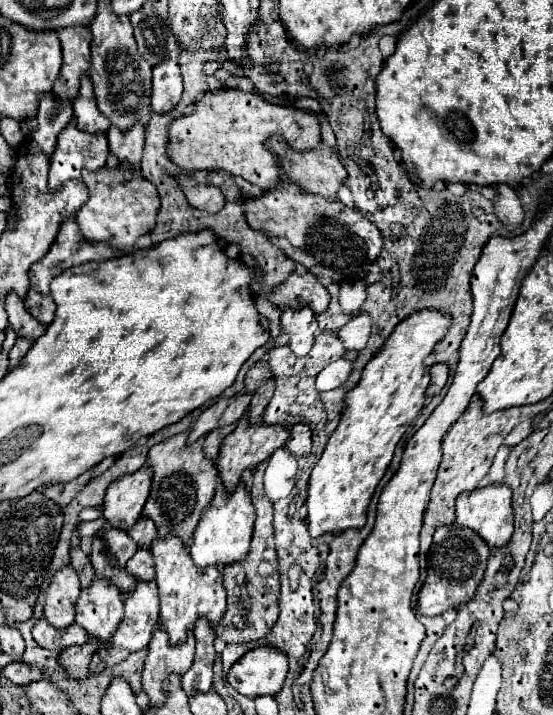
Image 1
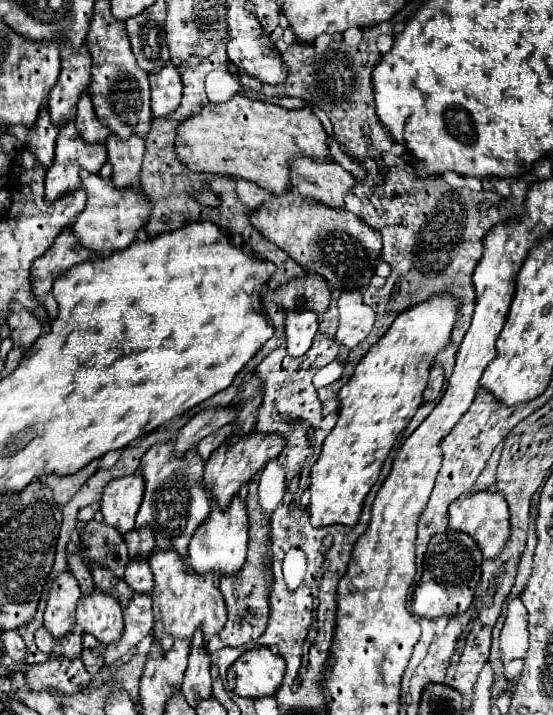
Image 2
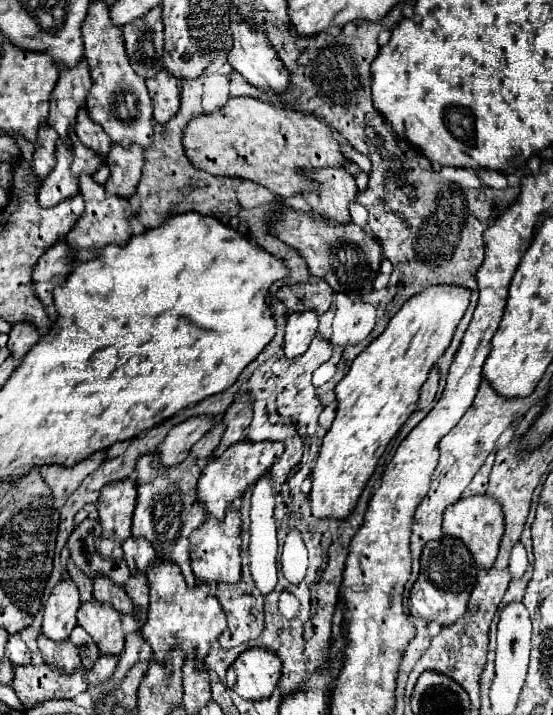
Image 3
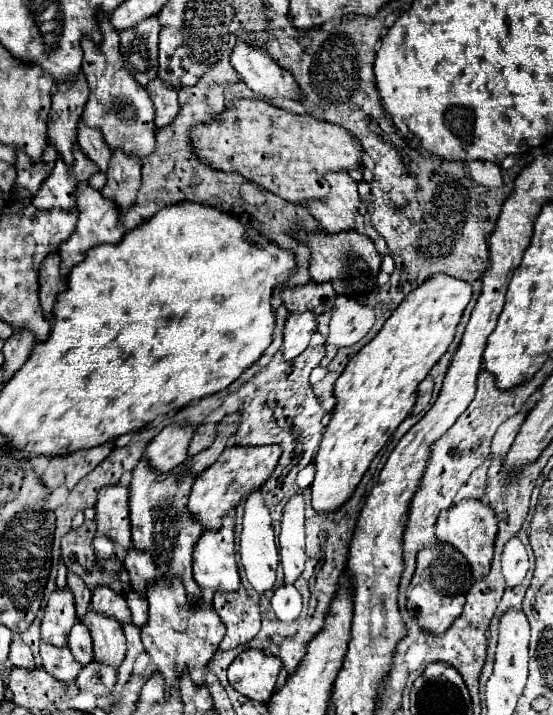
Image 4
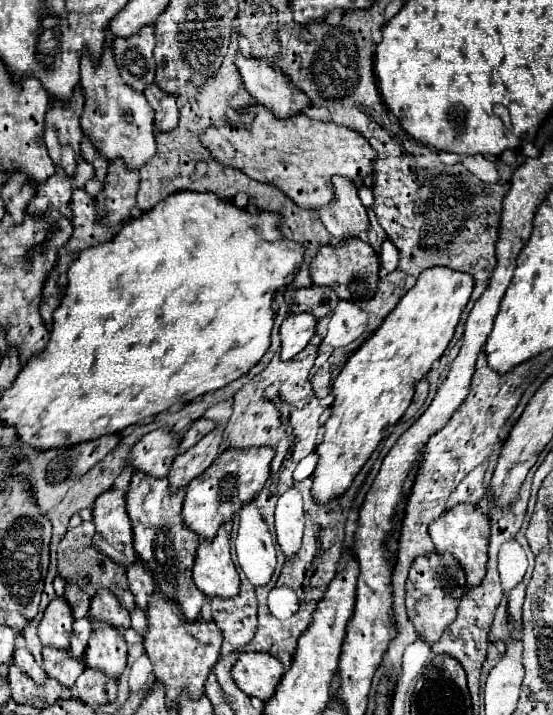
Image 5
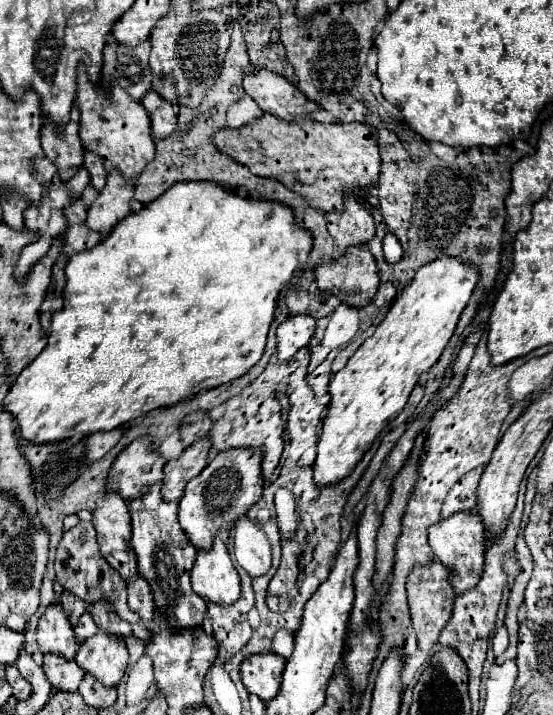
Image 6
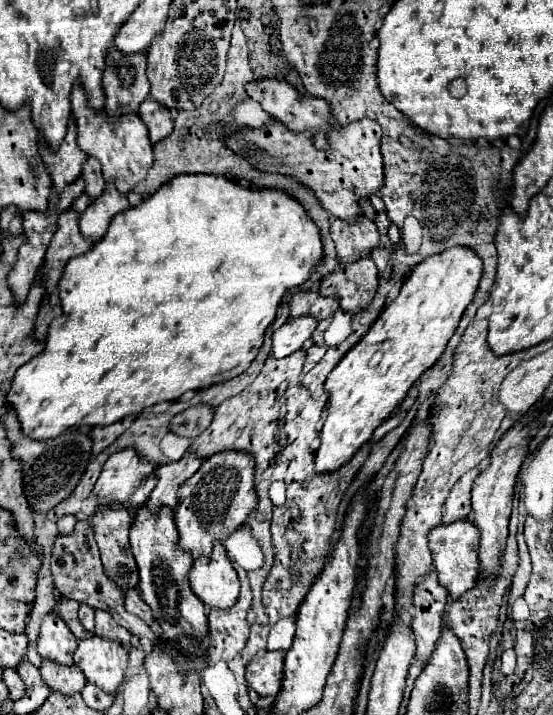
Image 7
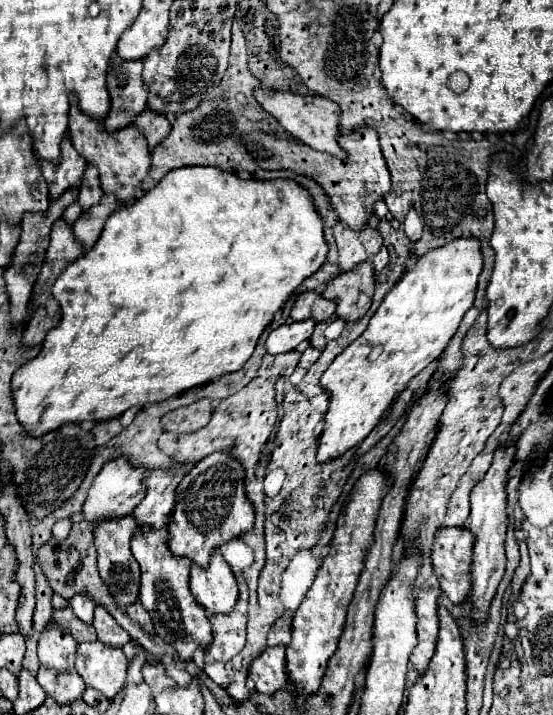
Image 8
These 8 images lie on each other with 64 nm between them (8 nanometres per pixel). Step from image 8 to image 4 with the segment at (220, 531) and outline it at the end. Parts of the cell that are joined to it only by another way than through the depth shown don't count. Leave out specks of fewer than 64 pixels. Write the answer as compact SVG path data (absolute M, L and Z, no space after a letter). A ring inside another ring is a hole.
M230 446L226 448L216 464L206 468L202 474L196 476L190 498L188 498L188 510L196 522L204 530L216 530L222 526L222 518L230 514L232 508L244 502L246 496L250 496L254 490L262 488L264 482L270 478L276 462L280 458L280 446Z

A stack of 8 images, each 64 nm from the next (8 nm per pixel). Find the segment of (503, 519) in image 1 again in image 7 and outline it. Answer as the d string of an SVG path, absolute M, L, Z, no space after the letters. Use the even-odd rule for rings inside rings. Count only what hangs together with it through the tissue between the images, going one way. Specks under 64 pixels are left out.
M460 520L454 524L440 524L436 526L430 536L430 550L434 558L434 568L438 574L440 584L448 590L452 600L458 600L464 592L468 592L478 578L478 540L480 532L472 528L468 520Z

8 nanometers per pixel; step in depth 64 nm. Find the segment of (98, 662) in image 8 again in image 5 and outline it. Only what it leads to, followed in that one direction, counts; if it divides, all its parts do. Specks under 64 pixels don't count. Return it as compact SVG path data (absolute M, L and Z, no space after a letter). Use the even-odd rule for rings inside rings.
M94 620L92 624L94 624L94 632L90 636L82 662L86 668L98 670L108 678L118 680L126 668L126 658L128 658L126 642L114 626Z

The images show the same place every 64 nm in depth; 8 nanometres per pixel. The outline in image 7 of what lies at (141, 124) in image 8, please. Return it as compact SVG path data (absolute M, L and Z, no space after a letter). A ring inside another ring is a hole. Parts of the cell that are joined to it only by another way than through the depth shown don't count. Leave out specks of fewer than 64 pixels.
M150 96L142 102L142 106L138 110L138 116L146 124L152 144L164 140L172 132L172 128L174 128L170 112L164 106L160 106L156 100L152 100Z

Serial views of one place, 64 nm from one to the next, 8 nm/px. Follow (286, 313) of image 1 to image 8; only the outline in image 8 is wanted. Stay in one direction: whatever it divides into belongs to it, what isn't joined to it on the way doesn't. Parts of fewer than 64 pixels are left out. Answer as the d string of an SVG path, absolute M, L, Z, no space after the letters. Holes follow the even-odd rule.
M312 318L300 320L300 322L286 322L270 332L266 340L268 354L284 354L294 350L302 340L308 340L314 332L316 322Z

